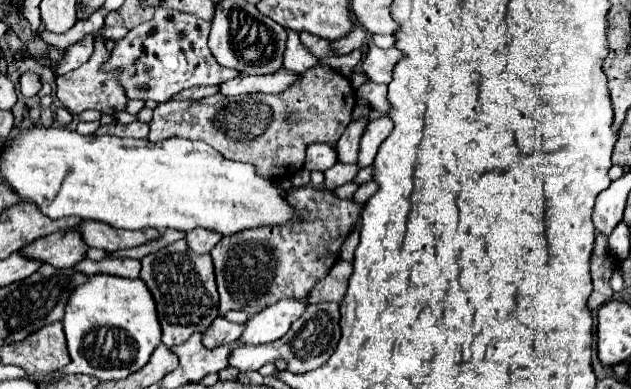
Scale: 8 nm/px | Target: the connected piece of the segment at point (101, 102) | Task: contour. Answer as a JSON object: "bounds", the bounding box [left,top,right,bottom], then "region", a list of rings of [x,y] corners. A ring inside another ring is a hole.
{"bounds":[56,40,128,116],"region":[[[96,40],[94,54],[90,56],[90,60],[84,66],[80,66],[78,70],[74,70],[66,76],[56,78],[56,96],[66,110],[70,110],[72,114],[80,114],[84,110],[98,110],[98,112],[108,114],[108,116],[114,116],[116,112],[126,110],[128,100],[124,96],[122,86],[118,84],[118,72],[114,72],[114,74],[102,74],[100,72],[100,66],[108,56],[110,56],[110,52],[106,50],[104,40]]]}

